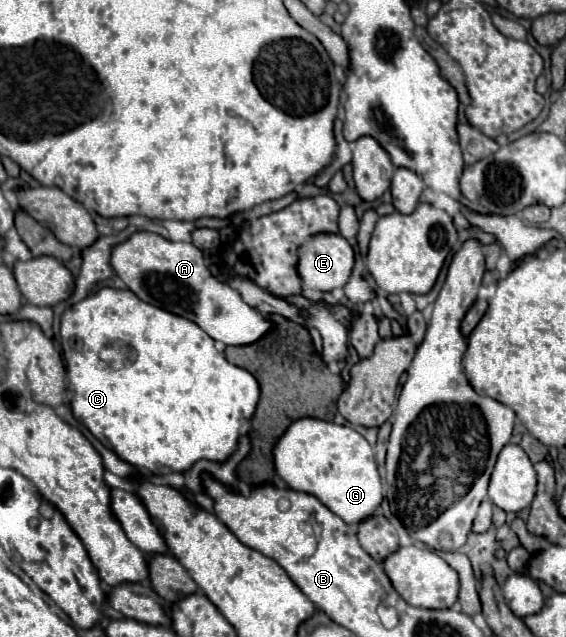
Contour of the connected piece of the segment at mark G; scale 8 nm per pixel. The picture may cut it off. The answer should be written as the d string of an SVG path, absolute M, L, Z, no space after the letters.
M317 418L295 420L273 450L277 474L299 492L313 494L345 524L361 524L379 512L383 486L371 444L353 428Z

